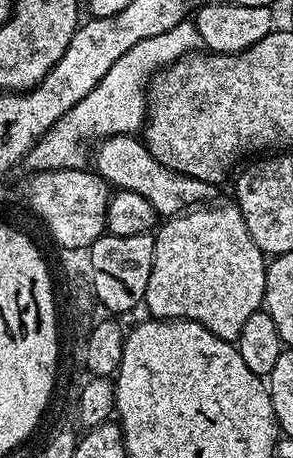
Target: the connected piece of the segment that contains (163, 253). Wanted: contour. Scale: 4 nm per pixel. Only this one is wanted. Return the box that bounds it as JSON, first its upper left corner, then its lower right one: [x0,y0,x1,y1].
[143,201,268,343]

